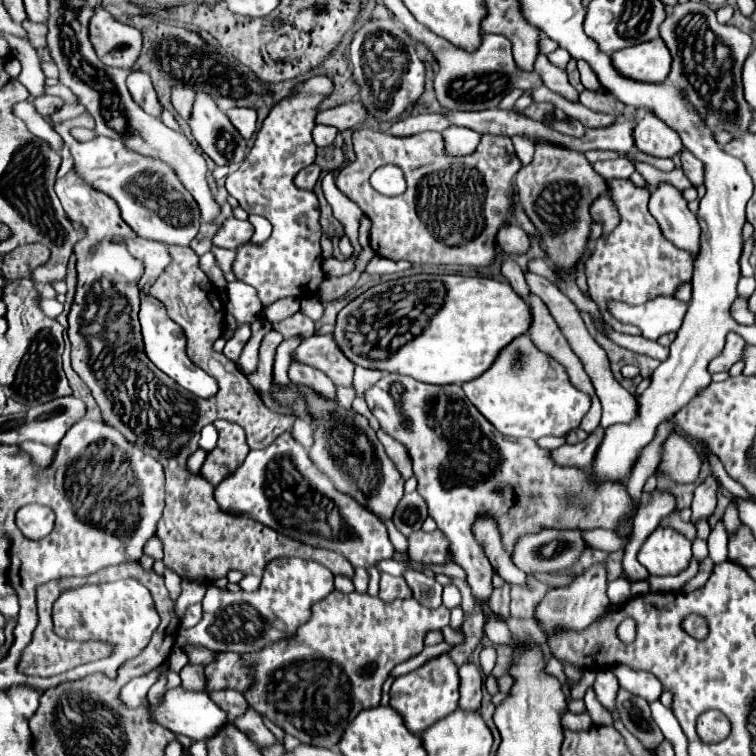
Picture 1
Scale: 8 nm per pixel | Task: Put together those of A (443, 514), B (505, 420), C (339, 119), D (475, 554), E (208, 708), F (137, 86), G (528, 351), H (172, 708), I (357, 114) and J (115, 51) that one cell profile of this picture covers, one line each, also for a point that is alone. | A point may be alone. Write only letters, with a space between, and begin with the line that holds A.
A D
B G
C I
E H
F
J

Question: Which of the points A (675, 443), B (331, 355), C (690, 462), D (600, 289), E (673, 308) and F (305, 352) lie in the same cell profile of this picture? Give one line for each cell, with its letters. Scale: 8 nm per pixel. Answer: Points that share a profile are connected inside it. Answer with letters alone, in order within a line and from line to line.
A C
B F
D
E

